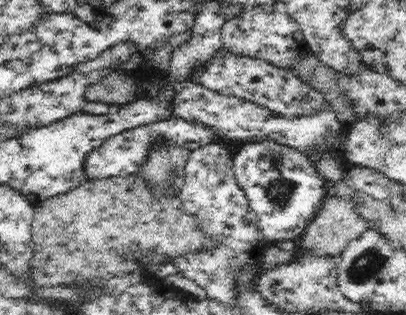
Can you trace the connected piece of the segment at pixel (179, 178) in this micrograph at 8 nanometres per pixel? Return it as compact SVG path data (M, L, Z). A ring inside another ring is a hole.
M160 136L154 142L150 143L148 153L144 155L142 163L140 163L134 175L138 176L138 178L144 182L144 188L146 188L146 192L154 198L154 202L179 197L180 192L185 186L187 161L191 153L192 150L187 147L170 142L170 140L166 140L166 138L160 138Z

